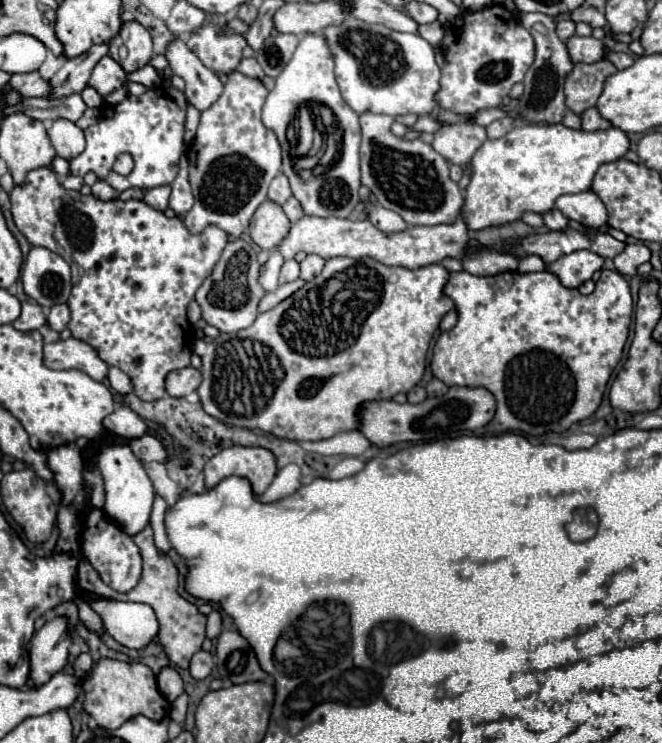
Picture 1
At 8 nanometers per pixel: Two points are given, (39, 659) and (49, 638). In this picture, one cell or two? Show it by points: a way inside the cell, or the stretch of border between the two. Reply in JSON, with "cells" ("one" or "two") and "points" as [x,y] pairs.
{"cells":"one","points":[[41,649]]}

